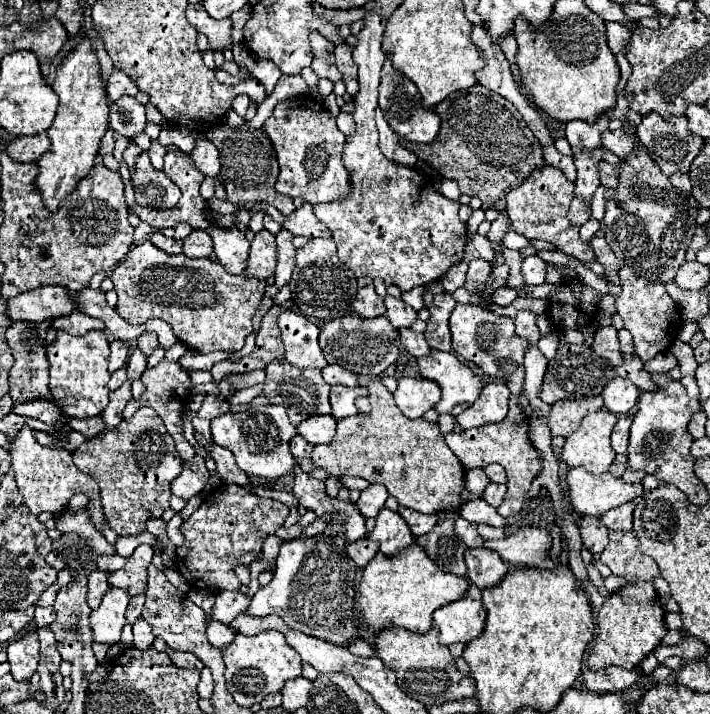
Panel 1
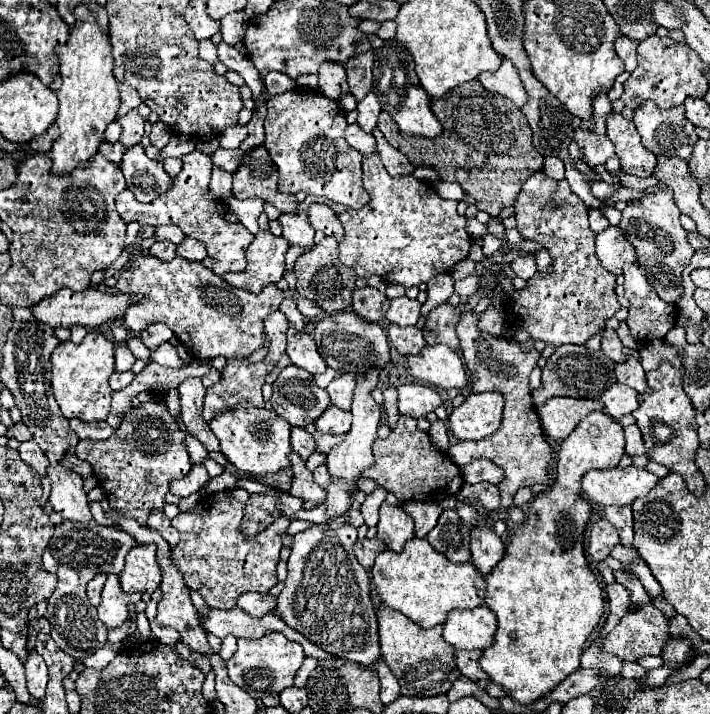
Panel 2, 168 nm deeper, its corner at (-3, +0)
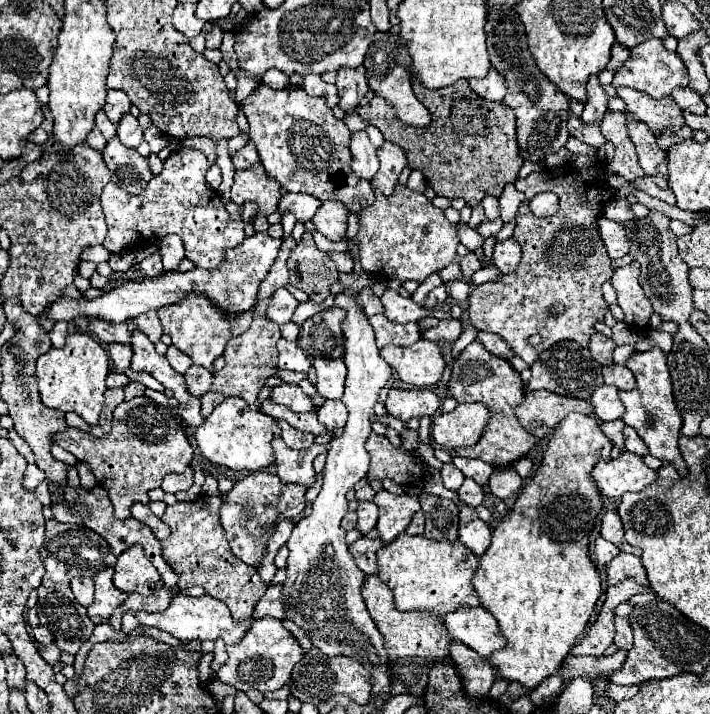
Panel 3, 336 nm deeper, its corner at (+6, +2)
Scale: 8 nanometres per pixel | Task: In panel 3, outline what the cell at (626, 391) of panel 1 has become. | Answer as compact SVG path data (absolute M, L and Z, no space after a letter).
M600 385L592 397L590 397L592 405L594 405L594 415L600 421L612 421L622 417L624 413L624 405L618 399L618 389L612 385Z

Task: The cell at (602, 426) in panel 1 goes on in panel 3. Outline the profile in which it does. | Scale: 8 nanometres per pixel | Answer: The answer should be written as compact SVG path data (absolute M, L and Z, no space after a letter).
M568 413L548 441L542 467L522 487L510 515L506 515L492 531L492 543L478 559L480 563L472 585L480 597L480 605L494 615L500 633L506 637L506 647L490 655L488 661L506 681L518 681L526 689L538 687L546 677L560 671L562 661L586 629L602 593L600 575L588 559L588 533L602 509L602 499L598 489L594 489L590 471L598 461L611 460L611 451L612 441L602 433L592 415Z

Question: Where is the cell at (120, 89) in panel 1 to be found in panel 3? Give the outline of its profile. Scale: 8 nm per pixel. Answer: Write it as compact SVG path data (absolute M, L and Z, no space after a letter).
M110 89L110 91L108 91L106 105L104 105L104 113L108 115L108 119L110 119L112 123L118 123L120 117L130 111L130 105L132 105L132 103L130 103L130 99L128 99L128 95L126 95L124 91L120 91L120 89Z

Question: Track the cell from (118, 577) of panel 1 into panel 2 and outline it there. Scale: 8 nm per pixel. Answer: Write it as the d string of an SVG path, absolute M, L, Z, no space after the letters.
M137 545L127 553L125 569L119 575L125 593L153 593L161 583L155 545Z

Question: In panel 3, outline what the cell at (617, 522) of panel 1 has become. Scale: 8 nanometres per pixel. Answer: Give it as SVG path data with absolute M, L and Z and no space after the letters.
M608 509L604 515L602 515L602 537L608 539L610 543L614 543L620 551L628 551L632 555L638 555L640 557L640 549L638 547L632 547L626 539L624 539L624 529L622 529L622 521L620 521L620 515L616 509Z

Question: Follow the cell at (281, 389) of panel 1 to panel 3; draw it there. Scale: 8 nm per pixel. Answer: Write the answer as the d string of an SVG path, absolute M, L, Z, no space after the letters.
M280 383L276 387L272 387L272 395L270 399L274 403L286 405L288 409L296 411L296 413L306 413L306 411L314 411L314 403L312 399L294 383Z

